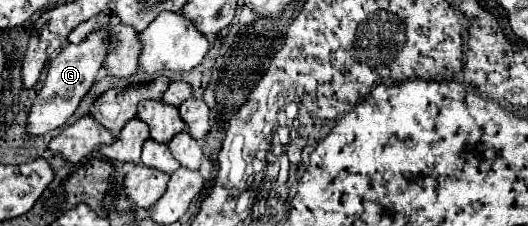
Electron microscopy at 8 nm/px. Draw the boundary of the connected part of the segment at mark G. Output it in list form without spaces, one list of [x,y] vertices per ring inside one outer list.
[[[105,29],[91,33],[83,43],[79,45],[67,45],[55,59],[49,61],[45,85],[37,95],[37,101],[33,101],[29,117],[27,117],[27,135],[39,137],[53,129],[59,129],[67,123],[67,119],[75,113],[79,107],[83,95],[91,89],[97,71],[101,69],[101,61],[105,59]]]

